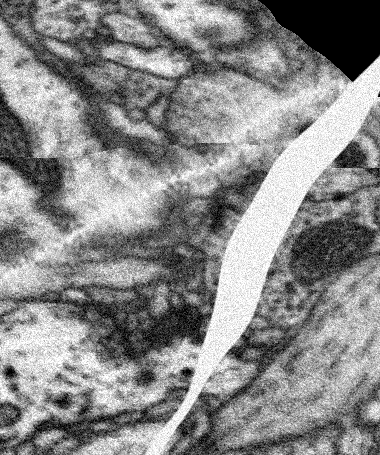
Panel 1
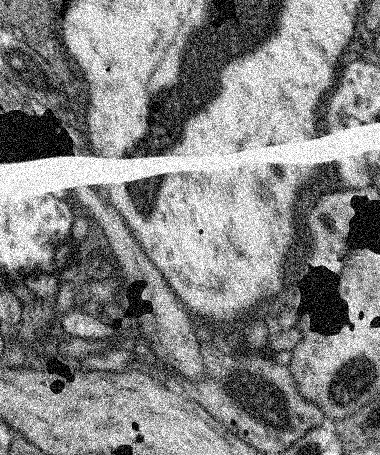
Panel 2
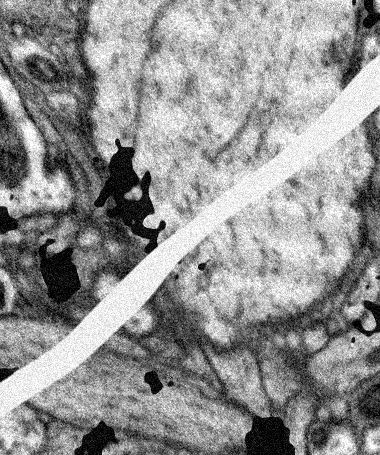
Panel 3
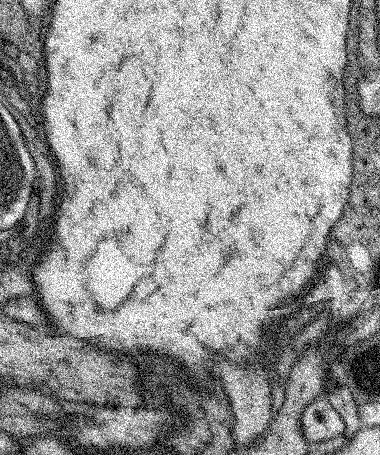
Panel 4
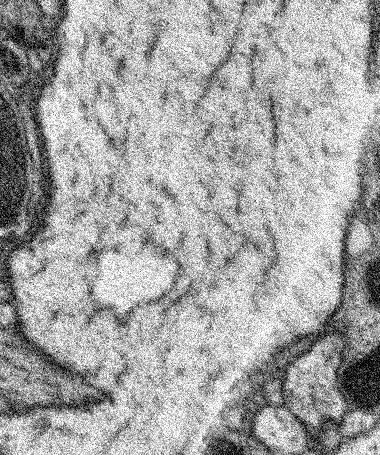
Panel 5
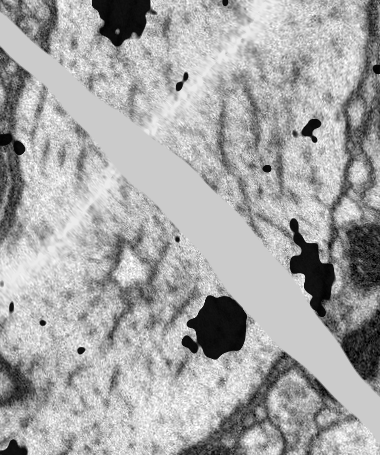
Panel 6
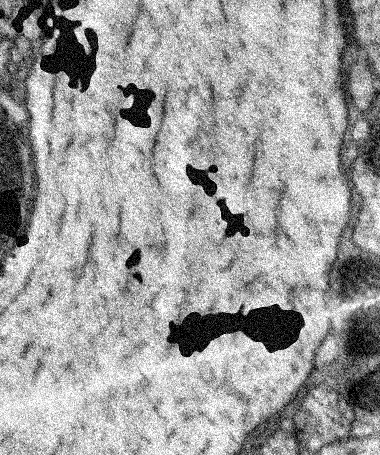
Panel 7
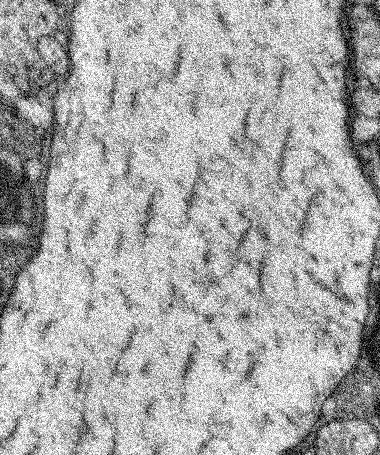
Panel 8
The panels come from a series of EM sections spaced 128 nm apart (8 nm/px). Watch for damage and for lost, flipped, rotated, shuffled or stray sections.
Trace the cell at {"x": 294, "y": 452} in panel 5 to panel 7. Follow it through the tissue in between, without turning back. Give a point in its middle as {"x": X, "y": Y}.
{"x": 280, "y": 452}

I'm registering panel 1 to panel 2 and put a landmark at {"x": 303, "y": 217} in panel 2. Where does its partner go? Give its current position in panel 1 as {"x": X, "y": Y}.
{"x": 138, "y": 109}

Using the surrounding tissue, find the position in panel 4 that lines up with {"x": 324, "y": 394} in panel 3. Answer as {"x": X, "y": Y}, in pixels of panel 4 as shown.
{"x": 325, "y": 360}

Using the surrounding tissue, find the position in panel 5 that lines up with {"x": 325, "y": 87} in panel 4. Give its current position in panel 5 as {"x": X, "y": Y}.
{"x": 342, "y": 87}

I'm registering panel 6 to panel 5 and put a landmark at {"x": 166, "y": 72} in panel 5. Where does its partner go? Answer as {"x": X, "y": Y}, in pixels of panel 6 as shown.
{"x": 150, "y": 55}

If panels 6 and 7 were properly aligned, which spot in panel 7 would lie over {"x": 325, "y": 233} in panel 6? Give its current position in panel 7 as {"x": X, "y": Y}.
{"x": 313, "y": 266}

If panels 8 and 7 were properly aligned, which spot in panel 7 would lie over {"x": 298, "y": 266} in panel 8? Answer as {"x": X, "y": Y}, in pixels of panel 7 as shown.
{"x": 267, "y": 257}

